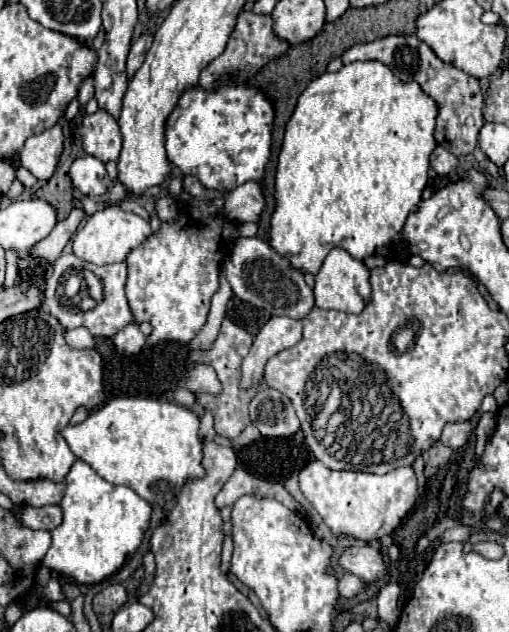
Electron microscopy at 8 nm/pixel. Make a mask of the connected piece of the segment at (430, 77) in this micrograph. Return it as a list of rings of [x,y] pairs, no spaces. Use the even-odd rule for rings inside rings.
[[[414,34],[412,36],[378,38],[378,40],[368,42],[368,44],[352,46],[350,50],[346,50],[342,54],[344,64],[356,62],[356,60],[378,60],[378,62],[386,64],[400,82],[420,84],[422,92],[428,94],[438,106],[436,128],[434,128],[436,142],[458,158],[472,154],[472,150],[476,148],[476,142],[478,142],[478,132],[484,124],[484,118],[482,118],[484,94],[482,94],[480,84],[474,76],[468,76],[466,72],[458,70],[456,66],[452,66],[448,62],[442,62],[430,50],[430,46],[424,44],[422,40],[418,40]]]

